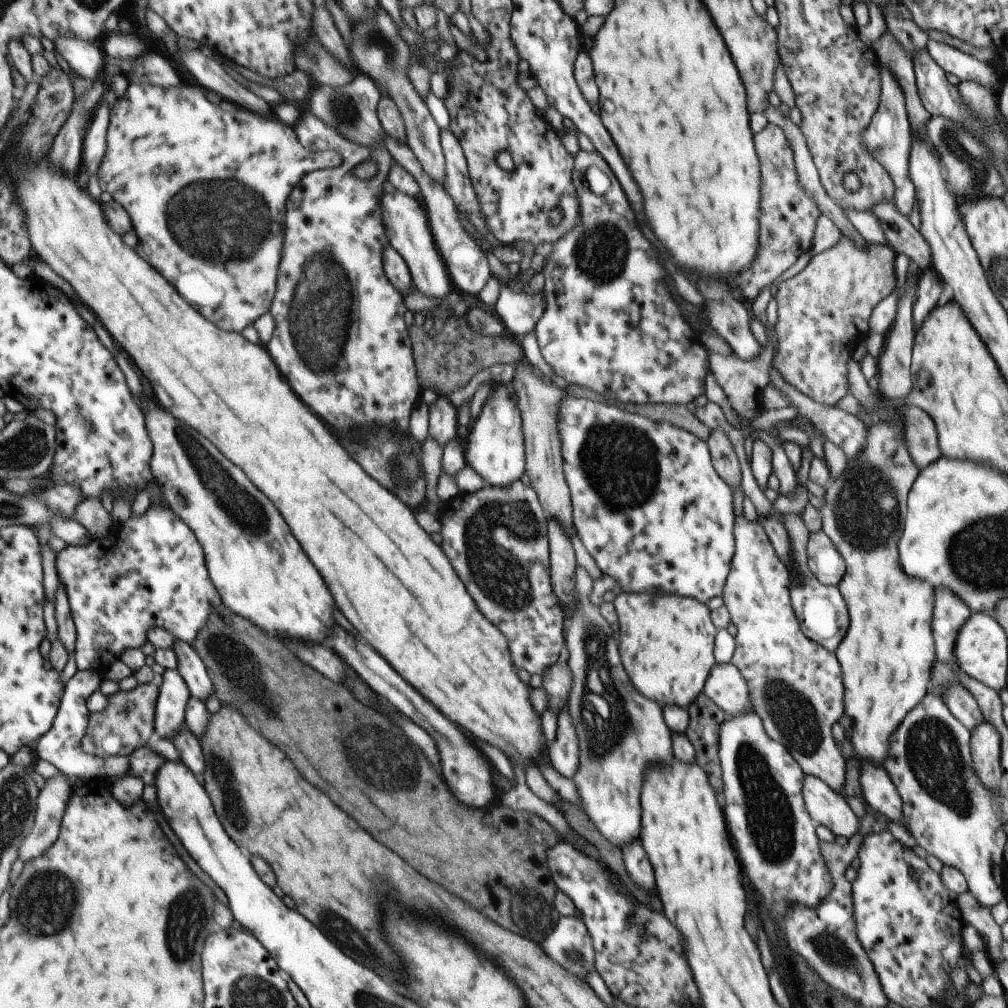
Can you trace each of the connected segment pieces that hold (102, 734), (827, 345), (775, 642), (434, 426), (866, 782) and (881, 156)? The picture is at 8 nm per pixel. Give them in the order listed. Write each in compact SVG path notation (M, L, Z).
M158 681L136 685L128 692L118 691L109 696L103 711L91 713L81 740L82 750L93 757L130 756L137 748L149 745L155 732L155 706L158 698Z
M841 232L835 245L813 255L803 270L778 284L774 330L778 337L779 352L774 356L772 365L782 373L786 383L817 403L828 406L835 406L849 394L848 361L870 334L869 319L876 306L890 296L897 286L894 271L896 257L895 250L886 242L876 244L865 240L865 245L860 246Z
M744 515L735 517L733 526L734 556L723 588L723 604L729 610L731 622L737 628L735 653L731 663L746 681L753 710L762 719L763 727L772 740L780 741L796 759L806 775L816 775L839 793L845 784L846 765L840 745L833 735L833 726L845 715L842 670L831 653L809 639L800 628L789 593L790 574L783 560L776 554L762 525Z
M439 395L429 404L429 434L438 440L443 448L447 442L456 438L458 408L446 396Z
M866 759L859 762L860 788L864 793L864 802L877 813L885 814L890 822L898 822L907 828L907 823L903 820L903 802L900 793L890 780L886 769Z
M881 68L881 99L870 124L862 129L860 140L878 164L891 176L895 184L893 203L907 217L912 212L915 201L915 186L909 175L909 156L913 141L913 132L907 115L905 94L895 74L888 68Z

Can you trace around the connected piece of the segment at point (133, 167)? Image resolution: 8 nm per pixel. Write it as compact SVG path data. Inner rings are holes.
M135 81L130 83L125 94L116 99L111 109L108 126L108 148L100 164L98 180L100 188L106 190L118 204L126 208L126 212L132 218L134 232L138 234L138 246L136 252L148 264L152 264L164 278L180 292L184 300L188 300L190 306L194 306L206 320L216 324L220 330L234 330L242 332L248 325L253 325L258 318L271 310L271 304L277 289L278 262L280 262L280 248L284 240L282 234L282 222L284 222L284 204L292 190L302 177L316 169L330 168L337 163L337 153L330 151L311 151L300 146L296 140L296 134L290 126L278 122L278 120L264 120L256 114L250 114L246 110L242 112L224 112L220 106L214 106L206 100L200 88L188 86L188 83L181 82L176 87L162 88L156 85L149 85Z

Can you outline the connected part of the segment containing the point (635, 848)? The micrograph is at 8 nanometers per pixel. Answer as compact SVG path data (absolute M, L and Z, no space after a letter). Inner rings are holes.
M632 839L632 842L625 844L621 851L630 878L645 889L654 889L654 870L646 858L640 839Z

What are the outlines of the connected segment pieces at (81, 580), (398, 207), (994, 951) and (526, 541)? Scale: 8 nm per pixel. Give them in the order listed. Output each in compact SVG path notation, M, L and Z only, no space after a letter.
M162 494L152 500L150 508L142 516L131 515L127 522L115 526L108 535L92 538L89 545L78 549L65 547L56 553L55 565L77 632L75 661L78 671L105 674L110 665L121 658L124 650L140 649L147 641L149 628L162 627L172 632L176 639L192 645L212 608L221 603L198 540L188 525L174 514Z
M396 190L394 193L389 194L384 192L381 204L383 223L389 245L406 262L412 277L413 288L416 288L424 296L428 296L428 298L435 298L438 302L442 303L441 306L449 310L446 296L453 291L451 278L446 275L447 268L436 246L431 228L429 227L427 211L421 199Z
M969 891L959 894L954 904L959 906L964 924L971 924L976 928L986 944L986 952L990 957L994 968L997 968L999 960L1003 959L1000 945L1003 938L1000 925L993 919L991 910Z
M518 479L505 487L486 485L475 493L458 494L444 503L439 518L446 556L452 560L456 574L476 600L480 612L507 636L511 658L518 669L524 668L532 675L542 674L546 666L556 664L565 641L566 618L551 581L548 516L532 486Z

